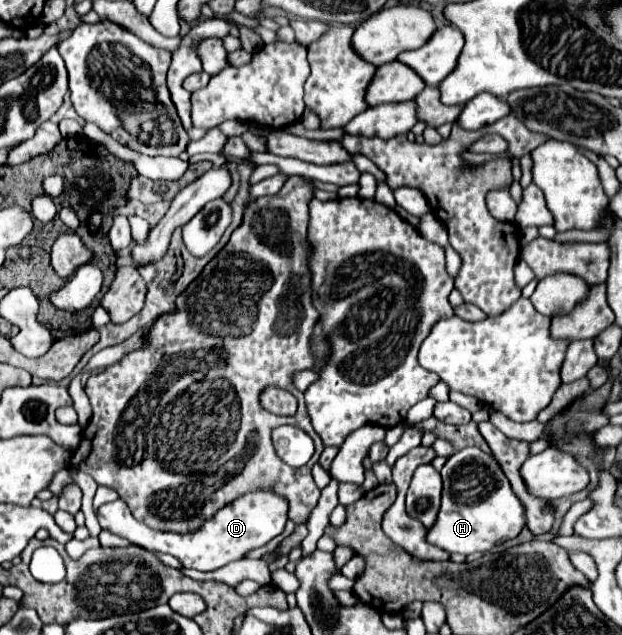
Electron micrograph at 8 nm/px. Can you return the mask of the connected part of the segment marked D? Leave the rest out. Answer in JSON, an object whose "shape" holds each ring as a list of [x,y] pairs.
{"shape":[[[263,491],[247,493],[247,495],[239,497],[237,501],[233,501],[231,505],[217,511],[215,517],[205,521],[205,525],[201,529],[189,531],[185,535],[161,533],[161,531],[155,531],[155,529],[143,525],[141,521],[135,521],[129,507],[121,499],[101,505],[97,511],[97,519],[103,529],[107,529],[119,537],[125,537],[139,547],[169,553],[169,555],[177,557],[183,567],[191,567],[197,571],[213,571],[231,561],[241,559],[249,549],[261,547],[269,539],[277,537],[283,531],[285,521],[287,521],[287,499],[277,497],[273,493],[263,493]]]}

